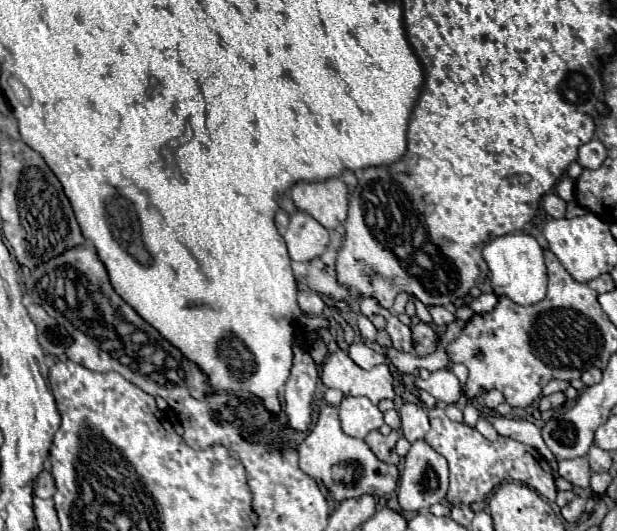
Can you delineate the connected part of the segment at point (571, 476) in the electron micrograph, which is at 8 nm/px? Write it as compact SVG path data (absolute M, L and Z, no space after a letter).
M587 456L573 458L573 460L561 460L559 462L559 476L569 480L573 486L589 488L591 478L591 466L587 462Z

